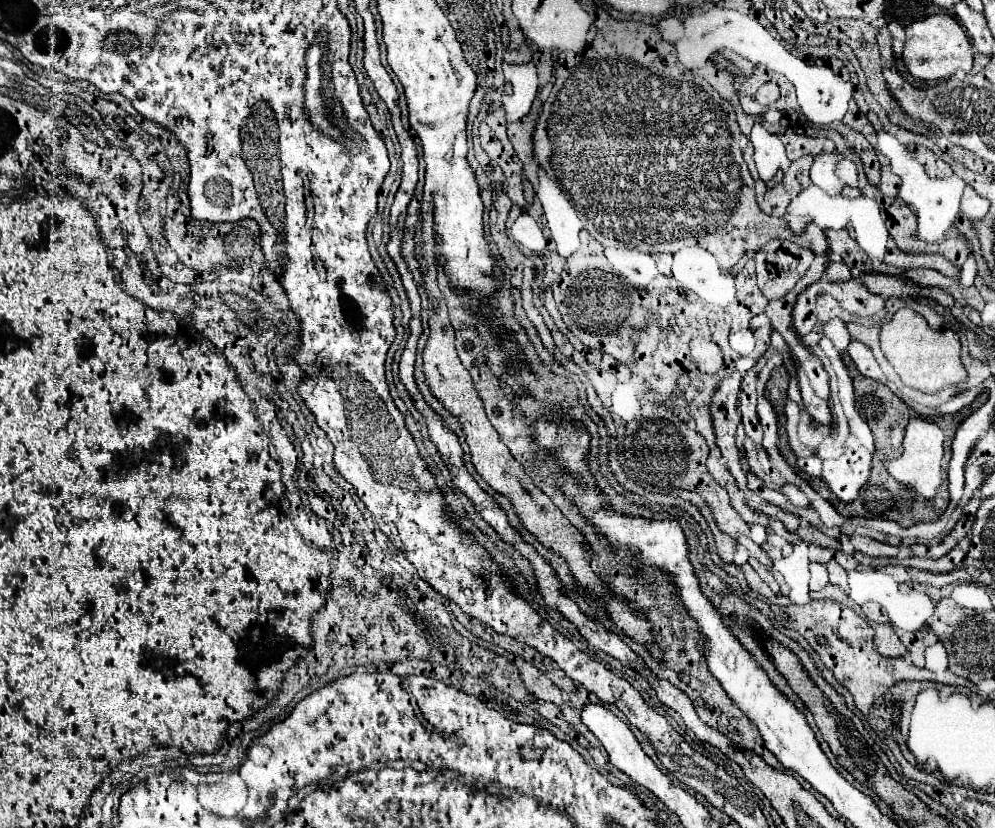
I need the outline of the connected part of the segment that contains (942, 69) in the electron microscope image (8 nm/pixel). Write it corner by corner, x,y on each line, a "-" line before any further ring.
949,13
931,15
927,19
911,23
905,29
905,33
907,33
907,41
903,47
903,63
913,77
925,81
937,81
937,79
949,79
959,71
969,71
973,67
975,53
971,41
963,31
961,23
953,15

